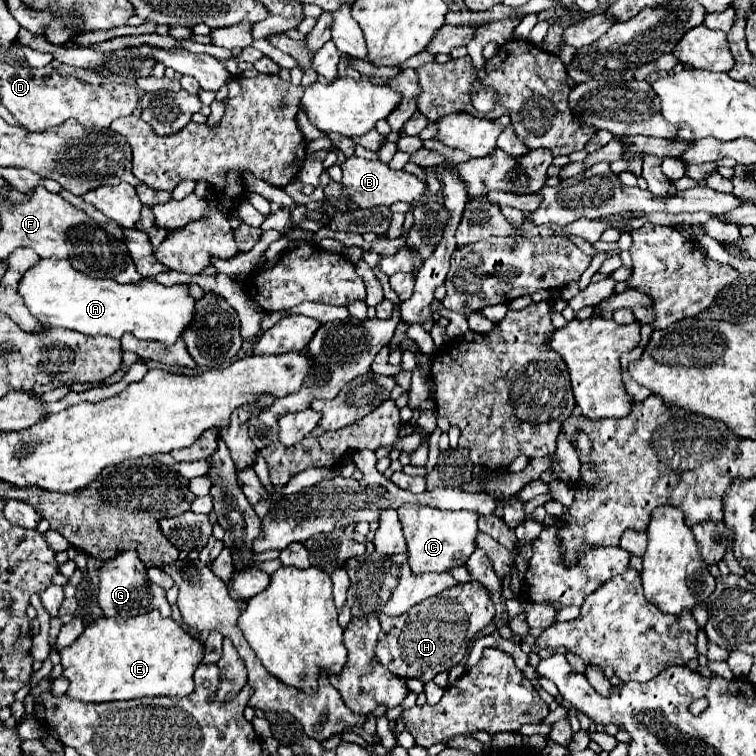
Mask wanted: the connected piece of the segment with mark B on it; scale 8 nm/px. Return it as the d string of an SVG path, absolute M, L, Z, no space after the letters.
M348 157L342 163L342 185L346 187L350 199L358 205L358 207L374 207L374 205L392 205L396 201L404 201L404 203L414 203L424 195L426 185L412 173L406 173L404 169L394 171L390 169L386 163L382 161L368 161L368 159L360 159L360 157Z

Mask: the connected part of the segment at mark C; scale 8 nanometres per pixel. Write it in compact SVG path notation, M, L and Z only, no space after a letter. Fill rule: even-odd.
M406 503L396 509L400 523L406 531L406 545L408 545L408 559L410 569L414 573L428 573L428 571L448 571L450 567L458 567L472 555L474 541L476 541L476 521L478 513L472 511L442 511L426 505Z

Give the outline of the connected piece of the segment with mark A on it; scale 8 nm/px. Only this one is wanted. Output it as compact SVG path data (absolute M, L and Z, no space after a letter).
M40 259L22 277L18 293L24 299L24 305L30 309L30 313L34 317L38 317L38 321L42 325L74 329L84 335L110 335L110 337L120 339L124 333L134 333L138 339L174 343L180 337L180 333L192 323L192 315L194 315L194 297L188 293L186 285L176 283L172 287L164 287L150 279L144 279L140 283L120 285L112 279L88 277L88 275L76 271L66 259Z

